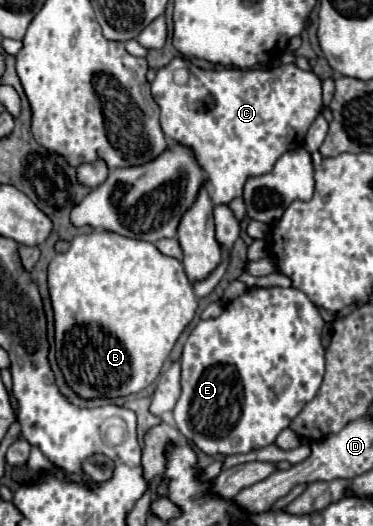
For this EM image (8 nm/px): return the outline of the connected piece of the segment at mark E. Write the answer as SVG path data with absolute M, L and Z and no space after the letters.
M274 286L274 288L250 288L242 296L232 300L218 318L200 320L198 326L188 336L188 340L184 344L182 358L180 358L180 362L182 362L182 394L180 394L176 408L174 408L174 420L176 420L178 430L188 440L192 440L192 444L196 448L200 448L206 454L246 454L250 450L274 444L276 436L284 428L288 428L288 424L294 420L294 416L304 408L306 402L312 400L312 396L318 392L318 388L322 384L322 376L324 376L324 348L320 342L322 328L324 328L324 320L322 320L318 308L308 300L308 296L304 296L304 292L300 292L294 286L292 288L278 288L278 286Z

